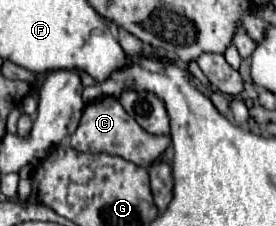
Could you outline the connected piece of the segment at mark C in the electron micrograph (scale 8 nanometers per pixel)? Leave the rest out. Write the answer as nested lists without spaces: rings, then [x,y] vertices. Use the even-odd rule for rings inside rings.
[[[104,98],[100,102],[92,102],[84,108],[78,132],[70,136],[70,146],[78,152],[104,152],[110,156],[120,156],[128,162],[148,168],[168,146],[168,136],[150,136],[146,130],[138,126],[138,122],[126,114],[116,98]]]

